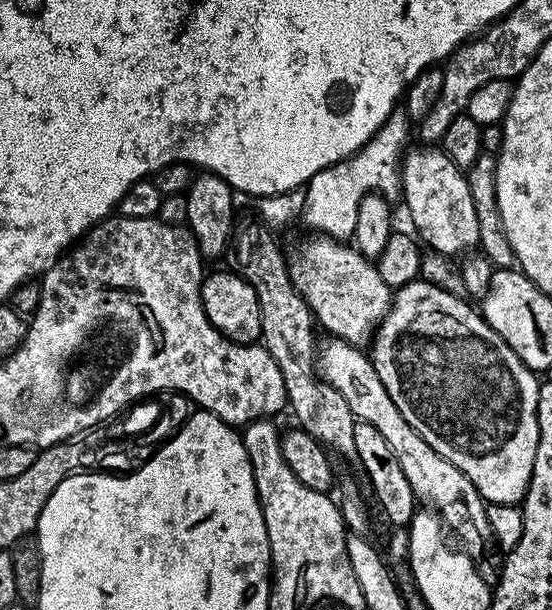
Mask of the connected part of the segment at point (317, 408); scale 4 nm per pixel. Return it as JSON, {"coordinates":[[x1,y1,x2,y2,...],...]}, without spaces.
{"coordinates":[[250,217,244,222,242,219,231,233,226,265,257,292,257,304,261,308,261,342,281,368,289,410,299,421,296,422,298,429,312,434,332,455,354,459,353,428,357,419,349,404,345,404,345,396,323,381,317,369,317,319,293,284,288,255,283,255,278,240,271,235,274,234,272,227,258,217]]}

